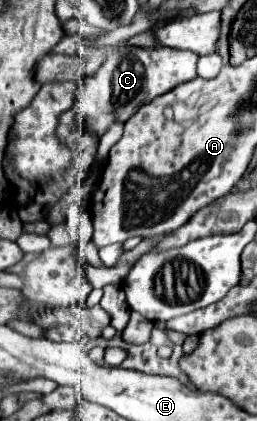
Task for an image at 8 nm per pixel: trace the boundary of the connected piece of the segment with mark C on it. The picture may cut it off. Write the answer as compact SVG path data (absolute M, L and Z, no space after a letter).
M120 45L104 59L104 63L94 75L78 81L78 93L72 107L76 111L78 129L84 133L92 133L100 139L110 125L126 123L142 105L150 103L158 95L168 93L176 85L194 79L196 61L198 55L190 51L174 51L168 47L154 49Z

